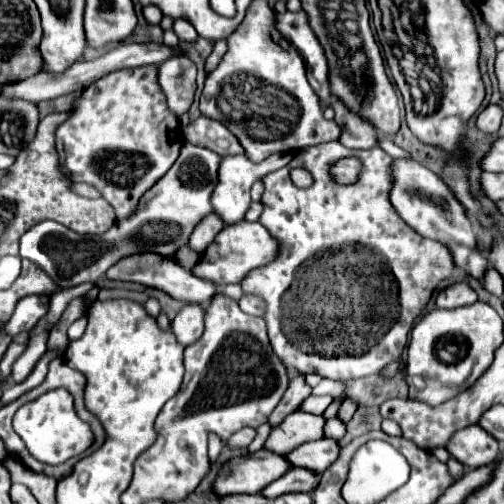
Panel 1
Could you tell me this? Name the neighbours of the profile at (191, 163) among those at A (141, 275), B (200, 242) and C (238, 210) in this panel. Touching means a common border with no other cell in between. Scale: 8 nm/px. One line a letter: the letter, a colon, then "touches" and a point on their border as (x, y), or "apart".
A: touches (138, 252)
B: touches (196, 226)
C: touches (216, 184)

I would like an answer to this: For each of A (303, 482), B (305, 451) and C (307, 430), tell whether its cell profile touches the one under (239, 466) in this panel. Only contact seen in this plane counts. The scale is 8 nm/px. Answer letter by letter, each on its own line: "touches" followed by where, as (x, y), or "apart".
A: touches (275, 479)
B: touches (289, 461)
C: touches (274, 452)

